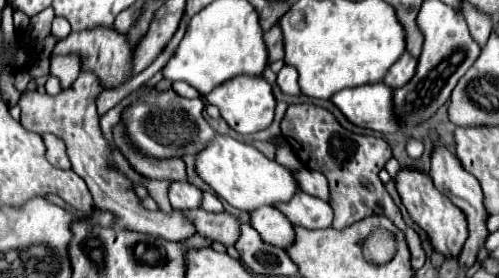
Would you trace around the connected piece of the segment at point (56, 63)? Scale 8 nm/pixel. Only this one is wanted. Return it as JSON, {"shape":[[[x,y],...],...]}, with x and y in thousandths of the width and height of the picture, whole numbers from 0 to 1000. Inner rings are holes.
{"shape":[[[158,191],[118,198],[118,205],[102,212],[102,263],[110,277],[118,277],[126,299],[126,320],[134,320],[146,306],[146,291],[162,263],[162,234],[166,234],[166,212]]]}

